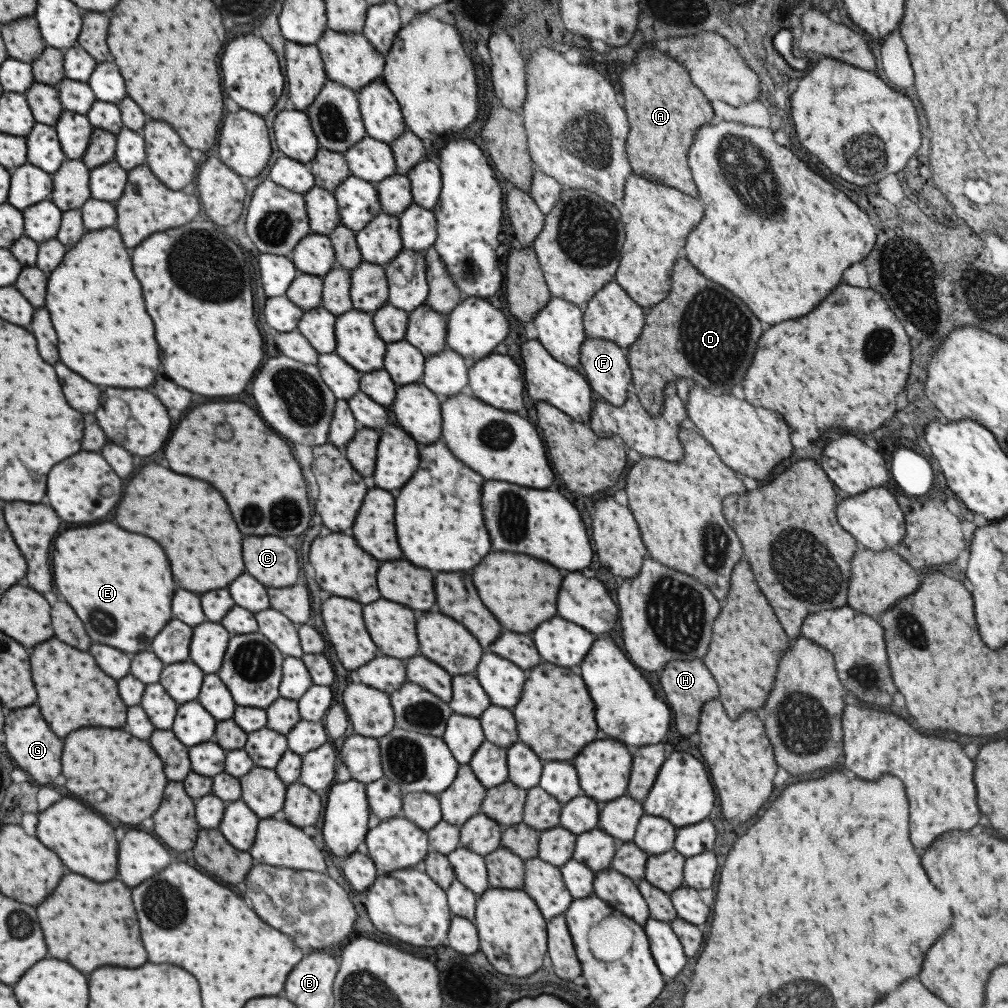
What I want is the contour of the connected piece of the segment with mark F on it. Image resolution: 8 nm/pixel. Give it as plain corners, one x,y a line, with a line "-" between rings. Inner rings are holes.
586,337
579,345
579,371
585,377
595,397
609,402
613,406
621,406
627,391
631,387
631,372
625,350
617,344
603,338

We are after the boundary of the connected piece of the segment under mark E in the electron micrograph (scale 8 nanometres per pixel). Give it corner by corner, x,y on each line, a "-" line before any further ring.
109,522
95,524
89,528
67,530
53,540
51,570
53,570
53,582
57,586
57,592
77,612
87,636
99,644
107,644
123,652
149,650
153,636
171,618
169,602
173,594
173,580
171,580
169,564
159,544
155,544
147,536
125,532

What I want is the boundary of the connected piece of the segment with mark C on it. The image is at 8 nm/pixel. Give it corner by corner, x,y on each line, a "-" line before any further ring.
245,536
241,542
245,570
263,586
283,588
295,585
295,552
279,536

